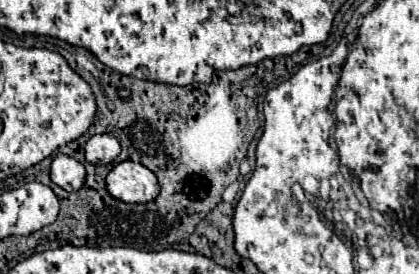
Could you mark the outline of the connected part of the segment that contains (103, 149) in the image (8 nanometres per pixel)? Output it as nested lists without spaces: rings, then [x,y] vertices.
[[[95,134],[89,138],[85,146],[85,158],[91,164],[109,164],[121,152],[121,146],[111,134]]]

